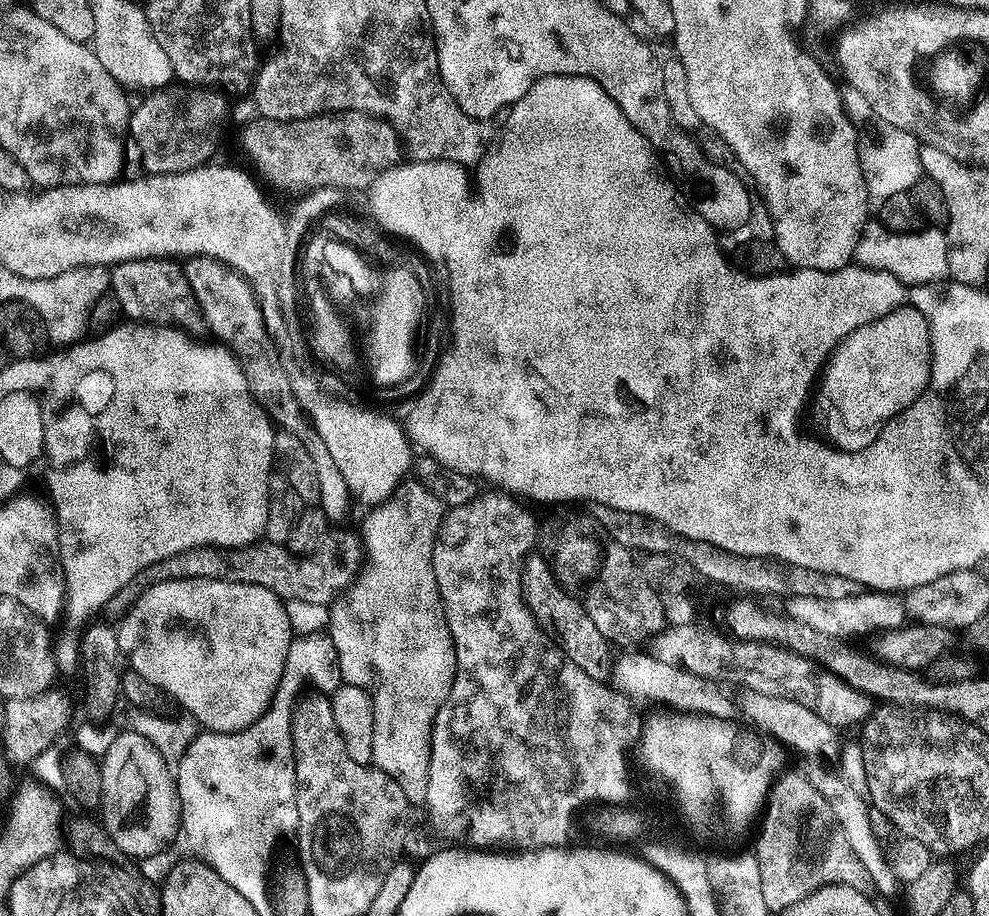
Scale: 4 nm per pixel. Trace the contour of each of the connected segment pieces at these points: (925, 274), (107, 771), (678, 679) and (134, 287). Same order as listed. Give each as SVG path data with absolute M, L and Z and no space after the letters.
M872 218L858 238L854 260L859 267L885 272L909 286L934 284L948 276L948 238L941 229L931 226L911 236L887 232L879 219Z
M131 730L118 733L102 755L100 773L104 791L102 823L118 850L133 858L152 856L177 839L181 824L174 772L142 734Z
M651 651L624 652L617 660L610 664L610 684L615 691L633 701L658 700L662 704L669 704L672 708L684 710L696 710L698 714L707 714L720 720L735 721L738 716L738 708L732 700L723 692L721 685L715 680L707 680L698 674L690 674L690 670L670 666L670 662L658 662L658 658L652 656Z
M168 258L159 260L131 260L115 265L110 272L110 292L121 303L121 313L141 316L152 326L171 326L184 334L197 334L206 328L204 313L192 293L183 267Z

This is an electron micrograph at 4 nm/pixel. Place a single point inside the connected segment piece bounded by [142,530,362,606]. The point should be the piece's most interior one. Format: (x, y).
(317, 577)

